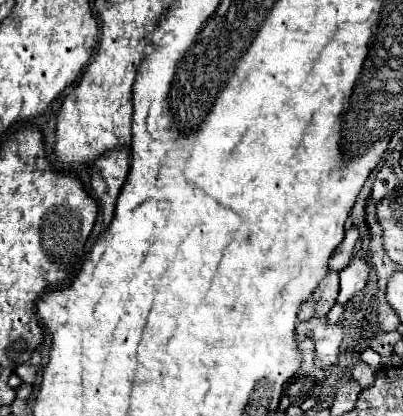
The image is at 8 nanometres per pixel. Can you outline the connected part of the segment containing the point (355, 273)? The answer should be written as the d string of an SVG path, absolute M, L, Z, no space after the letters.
M356 257L346 269L340 273L340 293L338 303L346 305L354 295L358 295L368 281L368 263L362 257Z

